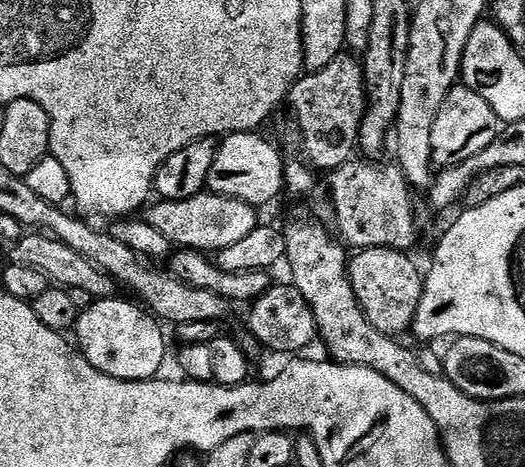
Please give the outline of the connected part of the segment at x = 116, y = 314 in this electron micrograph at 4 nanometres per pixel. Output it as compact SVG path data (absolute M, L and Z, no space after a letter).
M123 297L102 298L93 301L80 312L80 318L74 327L75 345L89 364L99 372L123 382L147 382L155 379L164 366L164 330L165 327L147 309L141 308L135 301L123 302Z

